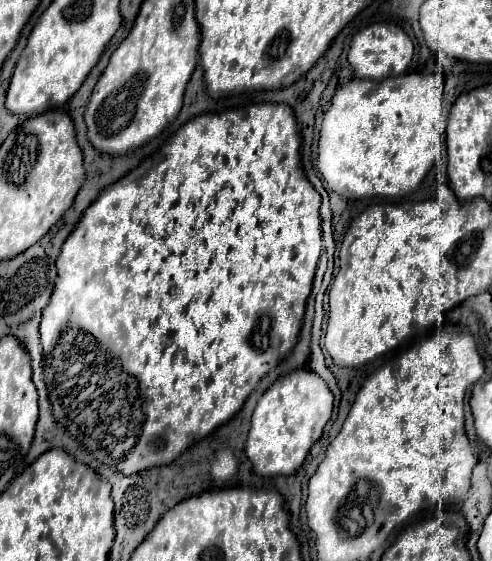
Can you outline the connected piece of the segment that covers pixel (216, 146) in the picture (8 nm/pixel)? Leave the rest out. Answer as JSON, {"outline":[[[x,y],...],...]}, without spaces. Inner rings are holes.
{"outline":[[[262,102],[194,116],[142,164],[104,188],[66,238],[56,260],[58,280],[40,322],[44,380],[56,420],[100,462],[114,466],[122,474],[170,464],[188,446],[208,436],[220,424],[226,424],[242,408],[260,378],[294,348],[322,250],[322,228],[318,216],[320,196],[304,176],[300,144],[302,138],[296,116],[286,104]]]}

